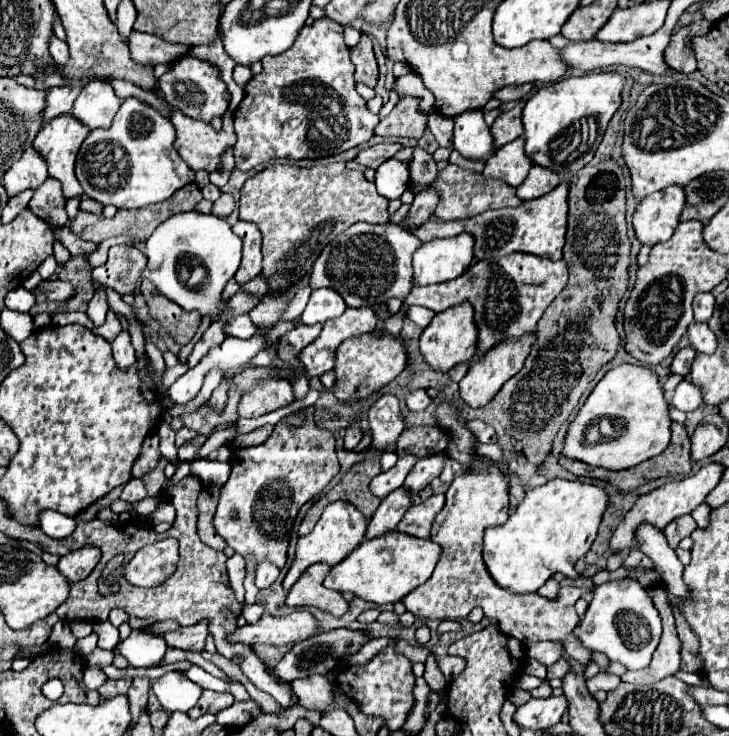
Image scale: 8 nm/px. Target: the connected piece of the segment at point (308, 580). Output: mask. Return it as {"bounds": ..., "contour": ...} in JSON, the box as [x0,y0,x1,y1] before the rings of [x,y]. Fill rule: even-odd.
{"bounds":[284,564,348,618],"contour":[[[322,564],[310,566],[310,570],[306,570],[298,578],[298,582],[292,586],[284,604],[286,606],[314,606],[336,618],[342,616],[348,610],[348,602],[338,592],[322,586],[328,570],[330,566],[322,566]]]}

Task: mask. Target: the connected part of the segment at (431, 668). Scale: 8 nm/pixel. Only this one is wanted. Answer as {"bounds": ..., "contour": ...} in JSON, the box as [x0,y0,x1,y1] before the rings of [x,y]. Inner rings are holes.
{"bounds":[423,654,447,692],"contour":[[[430,654],[425,662],[423,677],[433,692],[439,692],[445,689],[445,686],[447,685],[433,654]]]}

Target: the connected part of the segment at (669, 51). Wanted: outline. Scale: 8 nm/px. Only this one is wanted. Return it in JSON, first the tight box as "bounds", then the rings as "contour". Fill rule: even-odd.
{"bounds":[664,20,712,74],"contour":[[[696,20],[680,28],[678,32],[674,32],[670,38],[670,44],[664,50],[664,62],[668,64],[668,68],[672,68],[674,72],[684,72],[684,74],[694,72],[696,58],[694,58],[694,52],[690,52],[690,42],[694,36],[704,36],[710,28],[712,28],[710,22]]]}

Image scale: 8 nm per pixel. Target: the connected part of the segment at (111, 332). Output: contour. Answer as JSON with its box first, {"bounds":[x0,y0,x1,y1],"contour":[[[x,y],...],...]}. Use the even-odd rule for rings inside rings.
{"bounds":[84,309,122,342],"contour":[[[112,309],[108,310],[108,314],[106,314],[106,322],[104,322],[102,326],[84,326],[84,328],[94,330],[94,334],[98,334],[98,336],[106,338],[108,342],[112,342],[112,340],[116,338],[116,334],[122,330],[120,320],[118,320],[118,316],[114,314]]]}

